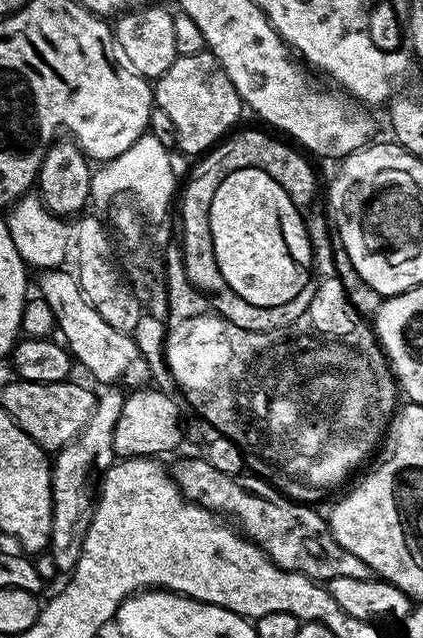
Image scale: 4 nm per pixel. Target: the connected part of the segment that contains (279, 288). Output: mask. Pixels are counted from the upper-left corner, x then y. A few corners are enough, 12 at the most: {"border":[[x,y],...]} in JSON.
{"border":[[260,169],[210,205],[218,270],[254,306],[310,281],[301,209]]}

